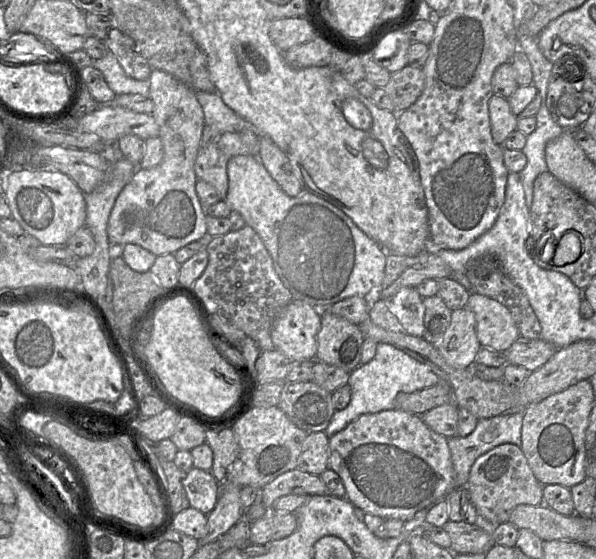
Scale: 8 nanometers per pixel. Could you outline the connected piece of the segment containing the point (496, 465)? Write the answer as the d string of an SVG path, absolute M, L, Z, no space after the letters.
M511 443L501 444L478 457L467 482L470 500L478 515L497 524L508 522L509 514L518 505L543 504L543 487L534 476L521 447Z

